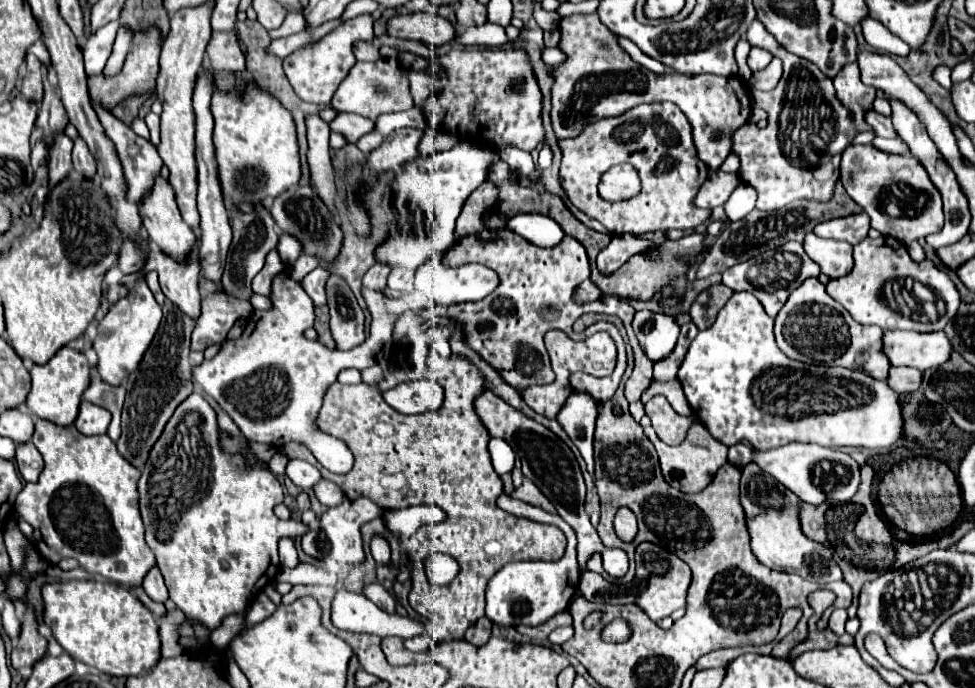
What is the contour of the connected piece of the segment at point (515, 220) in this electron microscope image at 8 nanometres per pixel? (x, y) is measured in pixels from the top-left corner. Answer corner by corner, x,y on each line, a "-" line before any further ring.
517,214
509,220
509,228
541,248
551,248
565,236
561,226
545,214

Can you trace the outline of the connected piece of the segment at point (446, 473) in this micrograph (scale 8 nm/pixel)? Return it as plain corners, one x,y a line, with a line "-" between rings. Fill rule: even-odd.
395,350
381,354
379,364
387,366
381,384
333,382
323,396
323,408
317,418
323,432
349,444
355,456
351,472
343,476
327,472
327,468
323,468
315,456
297,442
285,444
281,452
287,458
299,458
313,464
323,478
339,484
351,500
367,496
382,509
389,510
409,508
413,504
437,504
449,514
449,520
441,524
421,526
408,539
407,550
415,580
425,574
425,560
433,552
453,556
459,562
461,572
445,588
427,586
427,580
421,578
421,582
415,582
417,590
409,592
409,602
417,614
429,618
425,619
430,623
425,624
425,630
433,641
463,638
467,628
485,616
485,588
499,568
515,560
559,560
565,554
567,540
557,526
525,520
497,508
495,500
503,492
503,482
491,466
487,448
491,436
485,432
485,426
477,420
475,412
475,400
487,390
487,380
473,362
465,356
451,354
449,358
441,358
437,366
431,366
425,376
443,384
445,400
439,410
415,416
401,414
383,400
383,390
411,380
415,374
411,374
407,364
399,360
-
379,422
391,424
393,434
375,434
373,428
-
493,544
497,544
499,550
491,550

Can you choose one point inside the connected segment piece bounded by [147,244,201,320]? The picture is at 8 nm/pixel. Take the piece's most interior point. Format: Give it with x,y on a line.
180,282

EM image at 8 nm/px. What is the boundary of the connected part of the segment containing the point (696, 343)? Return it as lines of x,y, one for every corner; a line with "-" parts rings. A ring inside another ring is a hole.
735,292
711,328
697,334
679,368
679,382
699,420
715,440
727,446
749,440
757,450
779,448
789,442
889,448
903,438
901,402
887,382
861,370
789,360
775,344
773,318
767,316
761,302
749,292

